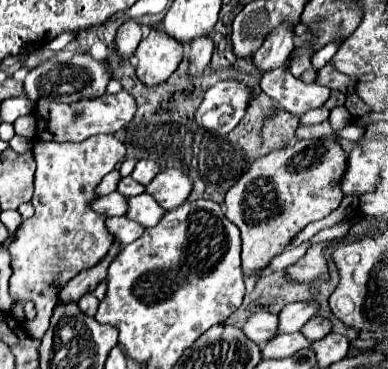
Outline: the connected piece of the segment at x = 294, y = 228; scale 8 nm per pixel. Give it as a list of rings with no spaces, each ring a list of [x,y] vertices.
[[[335,137],[297,141],[293,147],[271,151],[251,165],[249,173],[245,173],[225,195],[227,219],[241,231],[245,277],[251,275],[259,279],[271,259],[283,253],[305,225],[327,217],[339,207],[343,199],[341,179],[345,171],[347,153]]]

